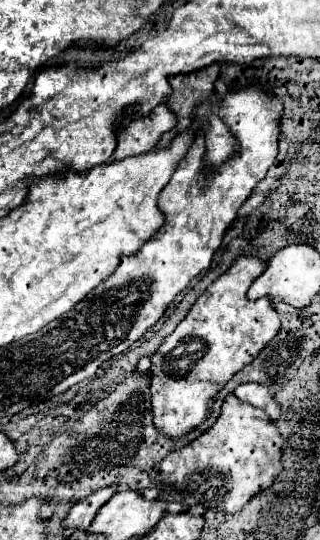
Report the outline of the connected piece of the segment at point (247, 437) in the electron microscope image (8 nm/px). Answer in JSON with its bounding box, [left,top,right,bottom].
[150,395,282,515]

